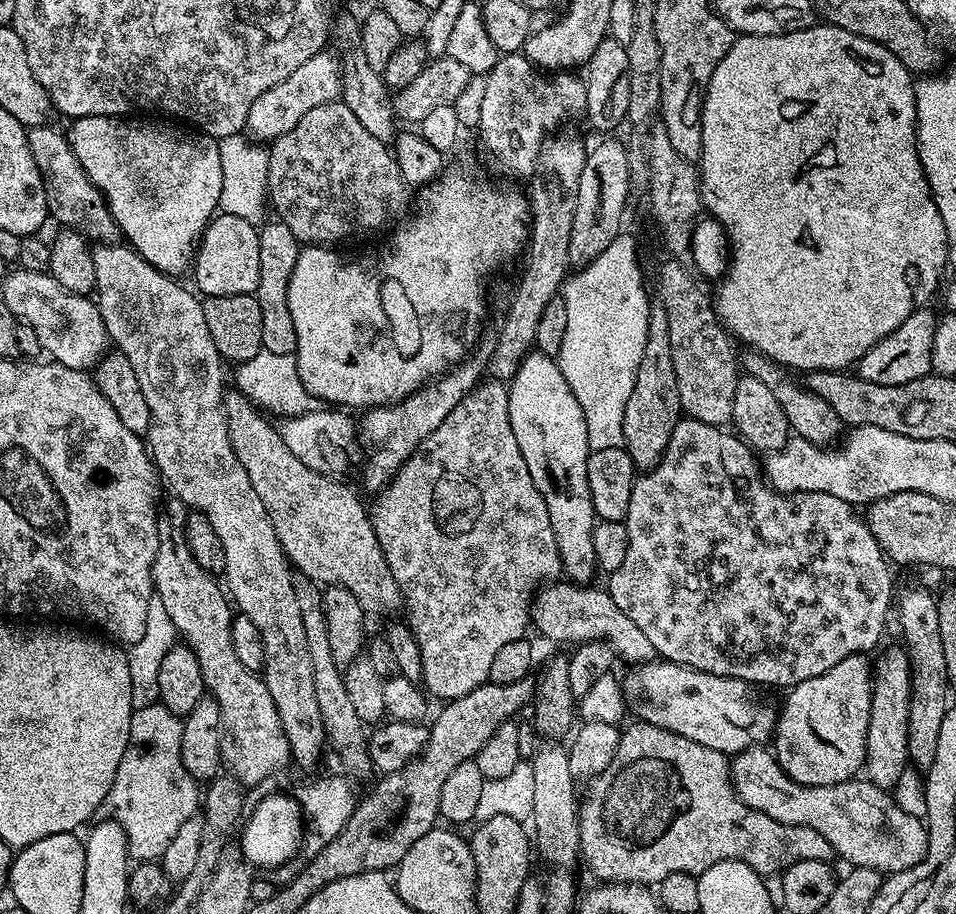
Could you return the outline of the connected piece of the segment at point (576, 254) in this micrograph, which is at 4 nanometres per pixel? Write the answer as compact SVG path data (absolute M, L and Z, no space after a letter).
M604 138L596 149L587 153L582 176L578 179L578 194L574 210L574 226L570 226L569 265L589 264L614 238L622 235L624 211L628 208L628 187L634 184L628 169L628 148L616 138Z

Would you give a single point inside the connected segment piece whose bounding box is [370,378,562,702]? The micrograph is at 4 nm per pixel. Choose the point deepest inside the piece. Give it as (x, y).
(467, 537)

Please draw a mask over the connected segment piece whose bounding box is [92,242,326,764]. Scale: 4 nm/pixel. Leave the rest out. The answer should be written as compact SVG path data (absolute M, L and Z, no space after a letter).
M120 242L97 243L92 253L96 279L94 303L104 319L109 341L130 358L130 367L138 378L138 386L142 386L146 406L150 406L146 444L152 462L175 499L210 518L210 526L214 526L214 534L218 534L218 542L222 542L222 554L226 554L222 576L228 579L227 595L243 616L254 622L264 646L262 679L266 690L270 690L270 698L276 703L291 759L300 764L312 764L320 756L320 747L326 744L326 735L318 698L314 694L314 669L310 666L306 630L302 630L302 610L298 610L298 598L292 585L294 572L278 542L278 534L274 534L266 506L262 506L262 498L258 498L258 490L254 490L250 482L250 474L242 470L242 462L238 462L238 454L234 454L234 446L230 446L224 413L226 364L214 346L214 338L210 338L201 297L191 287L183 288L179 279L159 272L131 246Z

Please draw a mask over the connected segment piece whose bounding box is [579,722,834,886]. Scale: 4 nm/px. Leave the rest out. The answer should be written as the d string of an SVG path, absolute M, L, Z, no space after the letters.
M632 722L628 729L625 727L614 760L587 784L588 797L579 801L579 855L600 882L659 886L670 874L699 874L720 860L741 860L761 876L771 878L794 862L831 861L834 856L830 842L818 830L783 824L746 806L732 784L730 760L723 752L653 724Z

